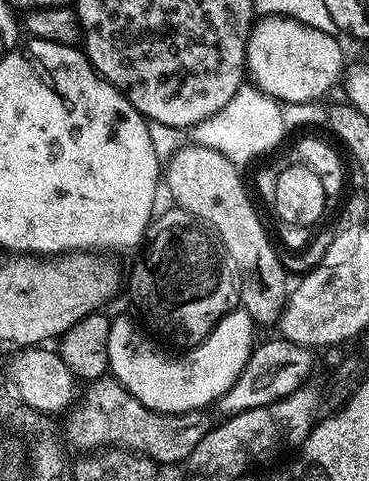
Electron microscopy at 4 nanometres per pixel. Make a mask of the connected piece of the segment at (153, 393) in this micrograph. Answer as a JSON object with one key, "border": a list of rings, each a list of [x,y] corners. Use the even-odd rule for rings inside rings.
{"border":[[[241,306],[234,309],[224,318],[220,318],[220,322],[215,326],[214,329],[208,334],[208,338],[204,338],[195,348],[189,349],[188,354],[178,354],[182,356],[165,356],[156,345],[150,340],[145,340],[144,337],[138,333],[138,328],[130,320],[125,320],[122,316],[114,316],[110,322],[110,329],[108,330],[108,362],[110,363],[109,375],[113,376],[115,380],[119,380],[124,387],[129,390],[130,393],[135,396],[139,402],[144,406],[148,406],[154,412],[197,412],[199,410],[209,409],[219,398],[221,398],[227,390],[232,386],[232,382],[236,382],[236,378],[240,378],[240,374],[244,370],[244,366],[248,362],[251,352],[254,351],[256,347],[256,339],[254,340],[254,331],[256,331],[256,325],[248,313],[241,308]]]}

